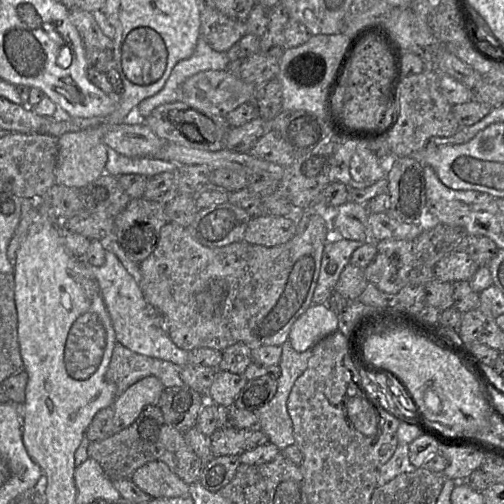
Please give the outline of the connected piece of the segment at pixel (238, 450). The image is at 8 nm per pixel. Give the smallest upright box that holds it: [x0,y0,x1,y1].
[210,427,269,456]

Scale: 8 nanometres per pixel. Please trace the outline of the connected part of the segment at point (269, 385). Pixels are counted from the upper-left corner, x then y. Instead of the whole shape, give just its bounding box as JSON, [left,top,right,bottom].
[233,362,281,412]

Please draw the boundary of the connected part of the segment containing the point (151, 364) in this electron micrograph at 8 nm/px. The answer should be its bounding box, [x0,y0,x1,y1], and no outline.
[105,342,185,397]

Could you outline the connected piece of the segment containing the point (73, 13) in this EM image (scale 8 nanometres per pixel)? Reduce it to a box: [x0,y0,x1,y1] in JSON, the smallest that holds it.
[69,8,112,50]

